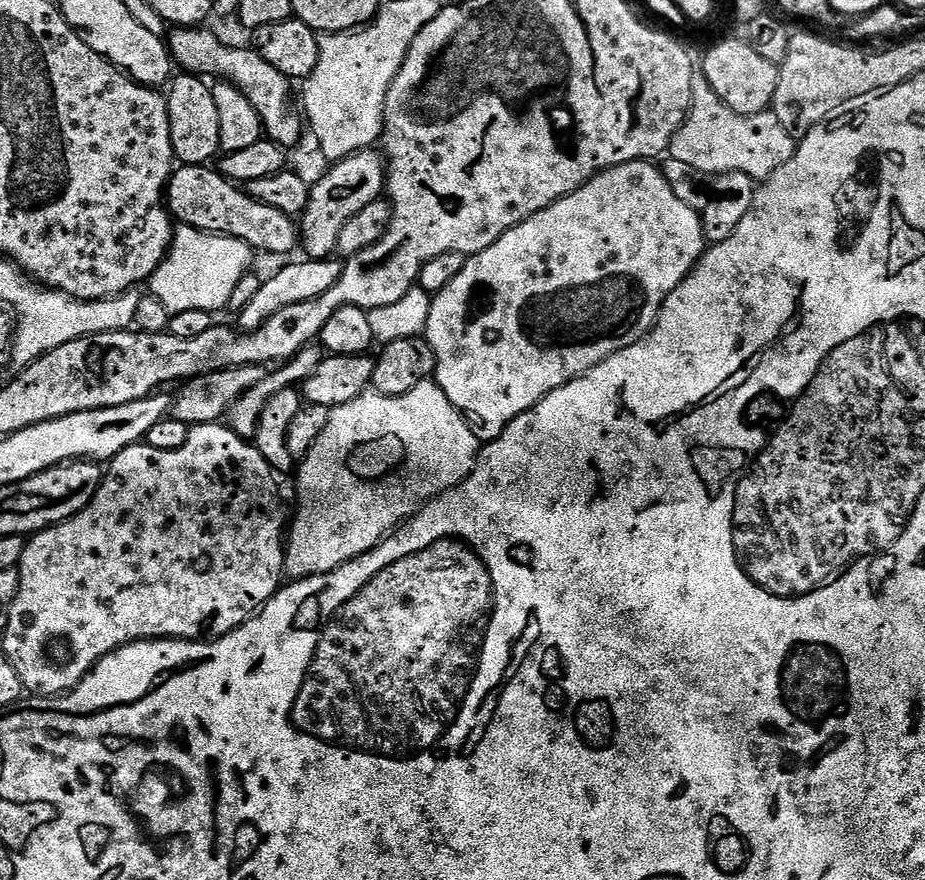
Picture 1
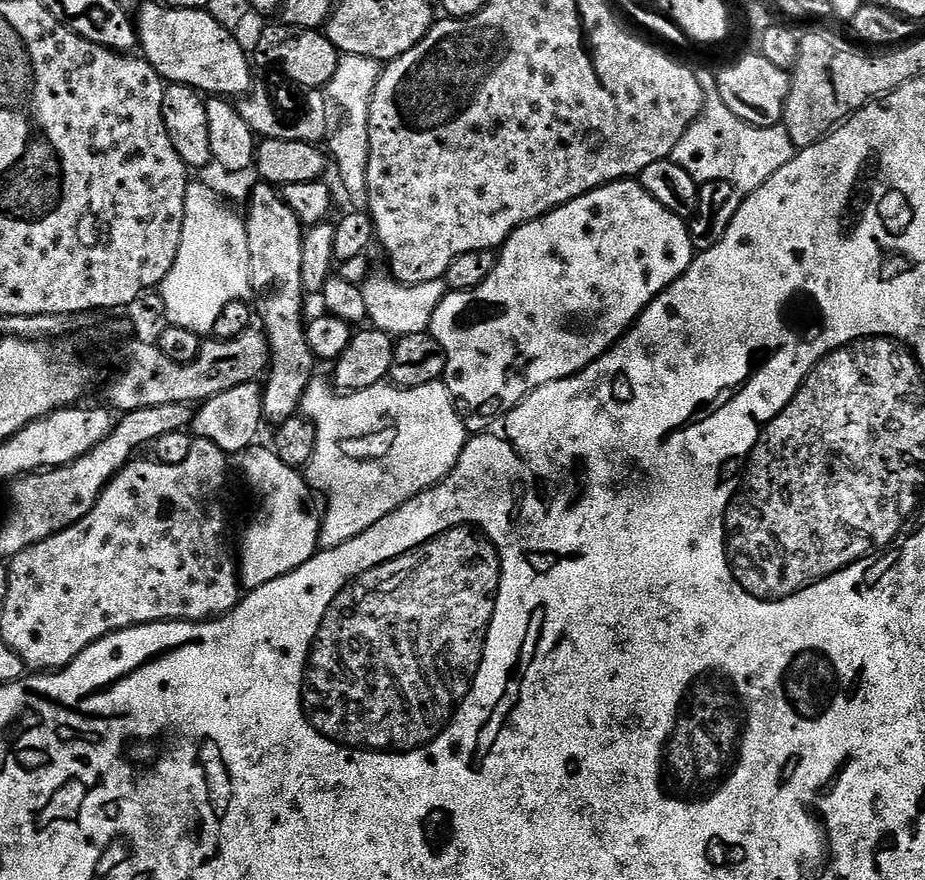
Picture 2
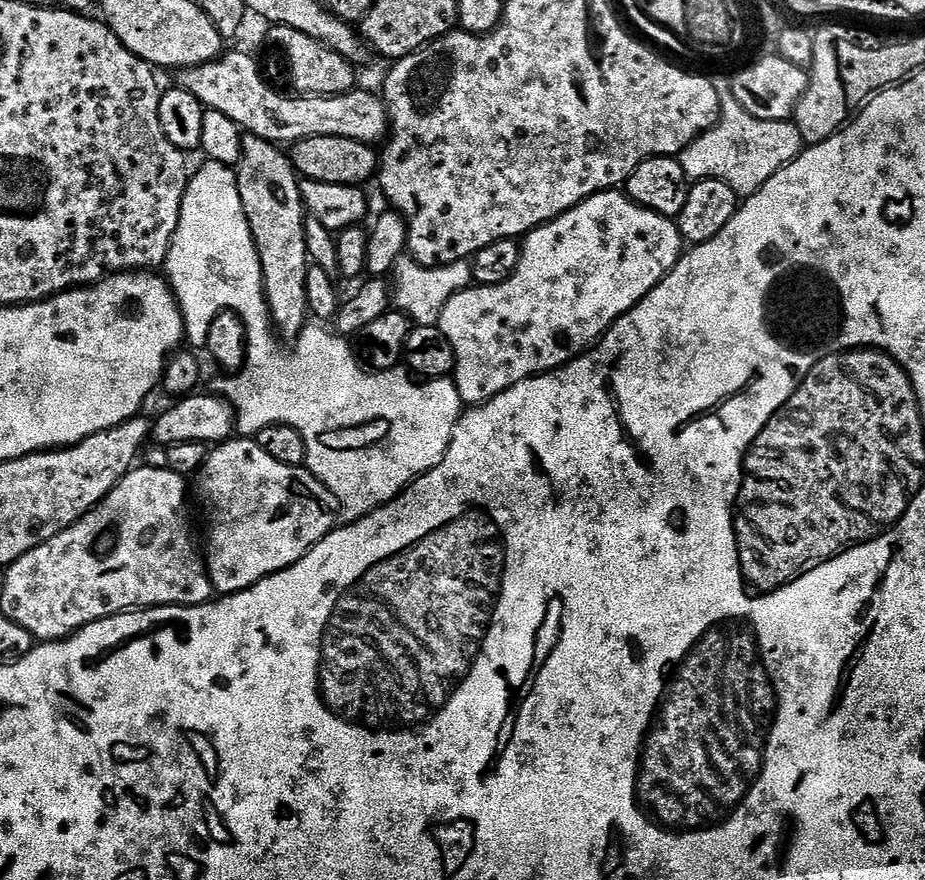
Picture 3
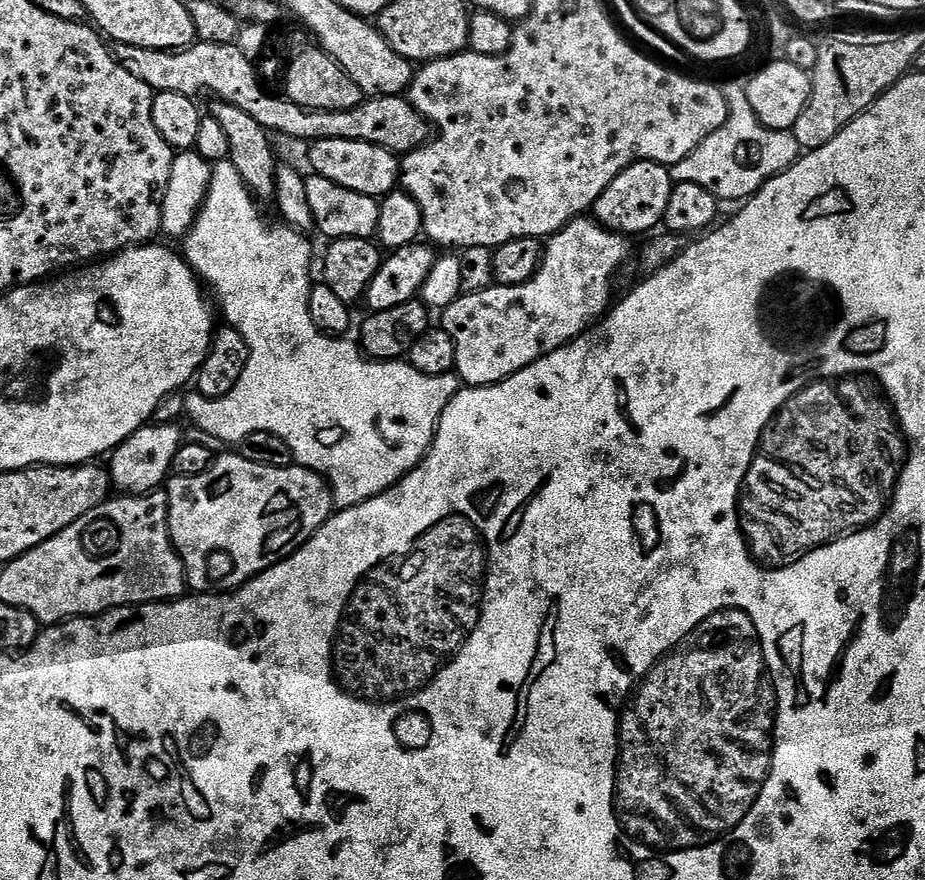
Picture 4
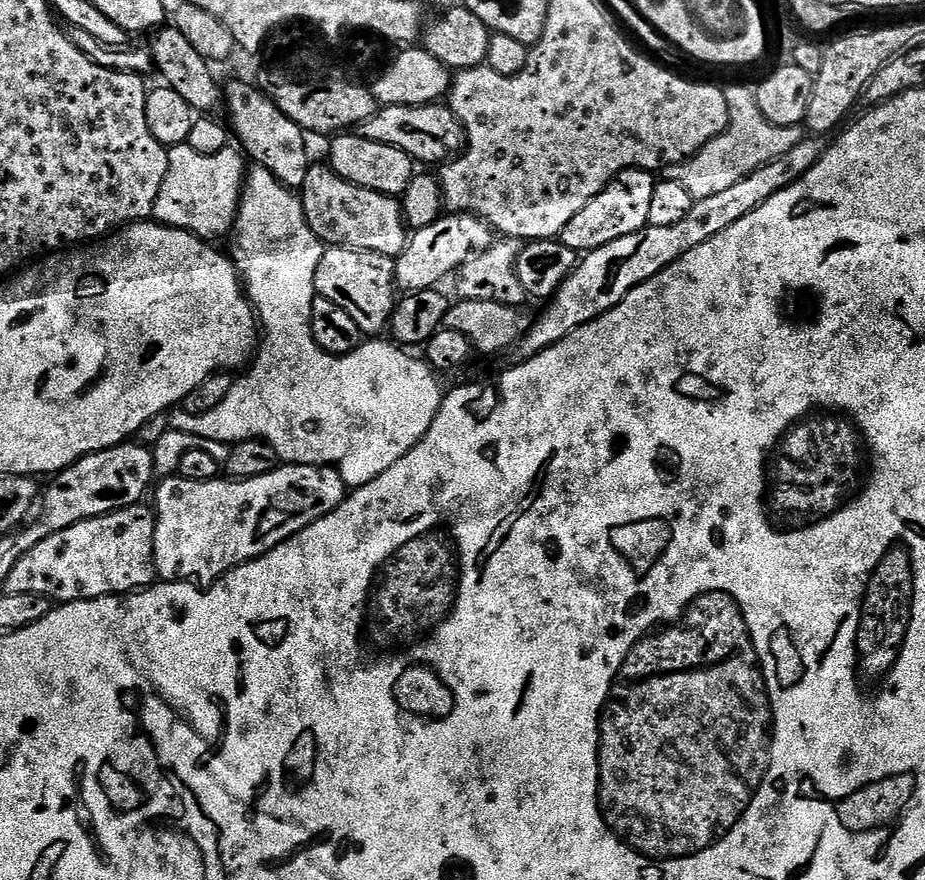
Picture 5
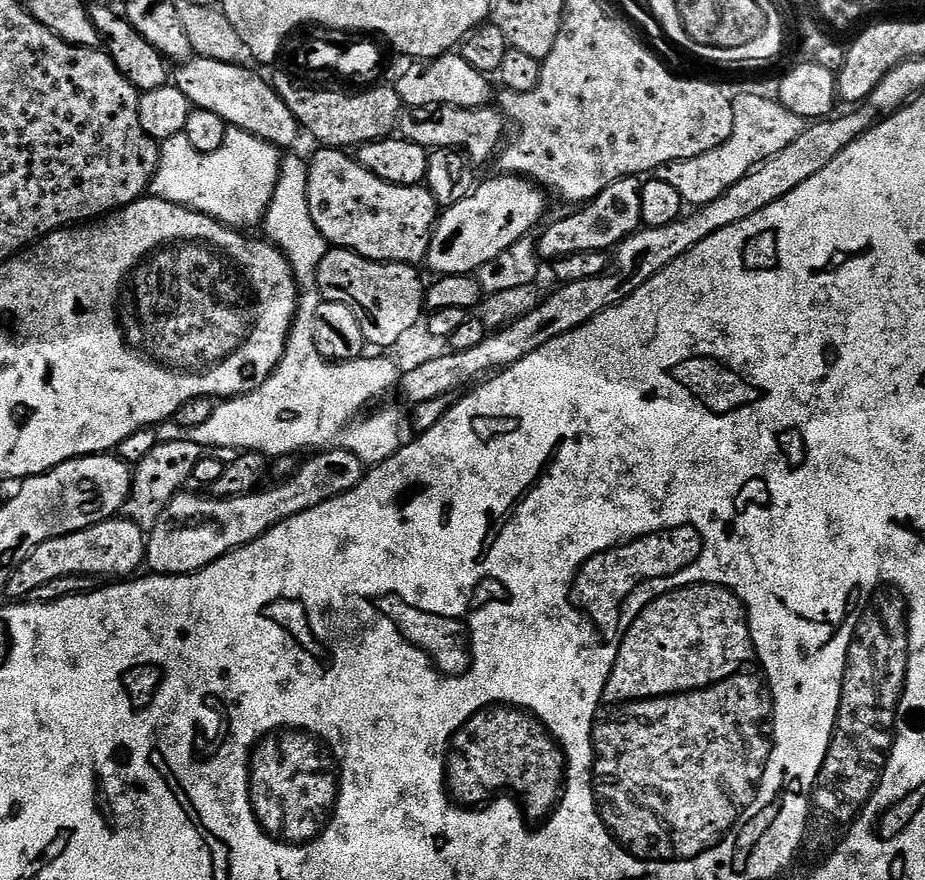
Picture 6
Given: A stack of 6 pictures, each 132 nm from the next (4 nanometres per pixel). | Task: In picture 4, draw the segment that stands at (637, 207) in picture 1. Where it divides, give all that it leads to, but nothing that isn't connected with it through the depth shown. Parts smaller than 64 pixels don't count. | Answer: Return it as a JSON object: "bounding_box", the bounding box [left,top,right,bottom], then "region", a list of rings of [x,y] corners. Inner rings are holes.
{"bounding_box":[442,218,629,388],"region":[[[577,218],[547,241],[540,268],[530,282],[509,288],[491,286],[481,292],[461,294],[442,312],[444,332],[454,338],[455,375],[465,385],[474,388],[497,384],[582,335],[609,311],[613,303],[612,283],[616,280],[616,271],[628,260],[628,244],[629,241],[620,233],[602,227],[595,219]]]}

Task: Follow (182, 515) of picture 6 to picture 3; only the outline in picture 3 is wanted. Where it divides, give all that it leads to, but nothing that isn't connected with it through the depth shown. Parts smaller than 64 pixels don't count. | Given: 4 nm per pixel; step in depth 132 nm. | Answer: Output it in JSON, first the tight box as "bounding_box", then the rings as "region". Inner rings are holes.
{"bounding_box":[198,438,338,594],"region":[[[233,438],[215,445],[208,453],[208,463],[198,473],[199,480],[200,500],[204,503],[205,514],[208,515],[208,552],[206,551],[208,577],[212,580],[213,589],[220,594],[241,592],[257,584],[259,580],[265,580],[266,577],[286,570],[292,564],[297,564],[315,544],[322,542],[322,538],[326,538],[338,524],[338,519],[336,520],[338,512],[334,507],[334,497],[328,491],[328,487],[312,472],[309,472],[307,467],[286,466],[282,462],[278,462],[278,458],[270,458],[270,454],[266,454],[266,450],[262,450],[262,446],[258,446],[255,439],[252,438]]]}

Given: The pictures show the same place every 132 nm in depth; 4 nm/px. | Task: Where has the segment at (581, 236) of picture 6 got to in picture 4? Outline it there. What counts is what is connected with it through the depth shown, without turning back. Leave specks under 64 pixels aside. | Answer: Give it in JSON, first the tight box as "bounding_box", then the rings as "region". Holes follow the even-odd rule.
{"bounding_box":[594,160,674,238],"region":[[[639,160],[631,164],[599,196],[594,205],[596,223],[611,232],[618,232],[625,238],[640,236],[651,228],[660,228],[664,223],[666,208],[670,206],[670,196],[674,187],[672,174],[667,164]]]}

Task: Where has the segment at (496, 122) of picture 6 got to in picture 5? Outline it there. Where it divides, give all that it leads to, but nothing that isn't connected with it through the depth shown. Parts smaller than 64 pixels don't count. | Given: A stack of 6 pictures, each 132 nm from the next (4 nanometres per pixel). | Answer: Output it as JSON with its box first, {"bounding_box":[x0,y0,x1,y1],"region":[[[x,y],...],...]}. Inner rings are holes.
{"bounding_box":[358,102,466,166],"region":[[[444,102],[422,106],[390,104],[381,107],[367,122],[360,125],[358,132],[370,142],[382,142],[386,146],[398,146],[398,150],[406,150],[413,161],[420,163],[421,160],[424,164],[436,164],[435,166],[443,165],[466,147],[464,124]]]}

